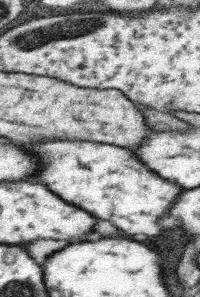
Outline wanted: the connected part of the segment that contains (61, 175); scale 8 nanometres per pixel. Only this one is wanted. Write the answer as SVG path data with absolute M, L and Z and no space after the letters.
M41 139L22 146L38 159L38 169L30 181L41 184L63 201L77 205L95 217L115 223L115 227L127 235L161 235L163 228L157 221L166 215L180 191L184 190L152 173L127 148L75 139Z

